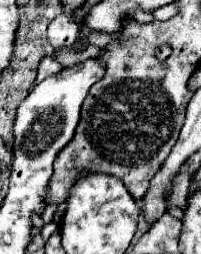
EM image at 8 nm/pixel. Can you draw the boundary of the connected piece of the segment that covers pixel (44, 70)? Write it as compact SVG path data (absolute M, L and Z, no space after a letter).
M45 56L43 60L41 60L41 64L39 64L39 72L37 72L37 82L41 82L41 80L45 80L47 76L53 76L53 74L57 74L61 70L61 64L53 58L53 56Z

